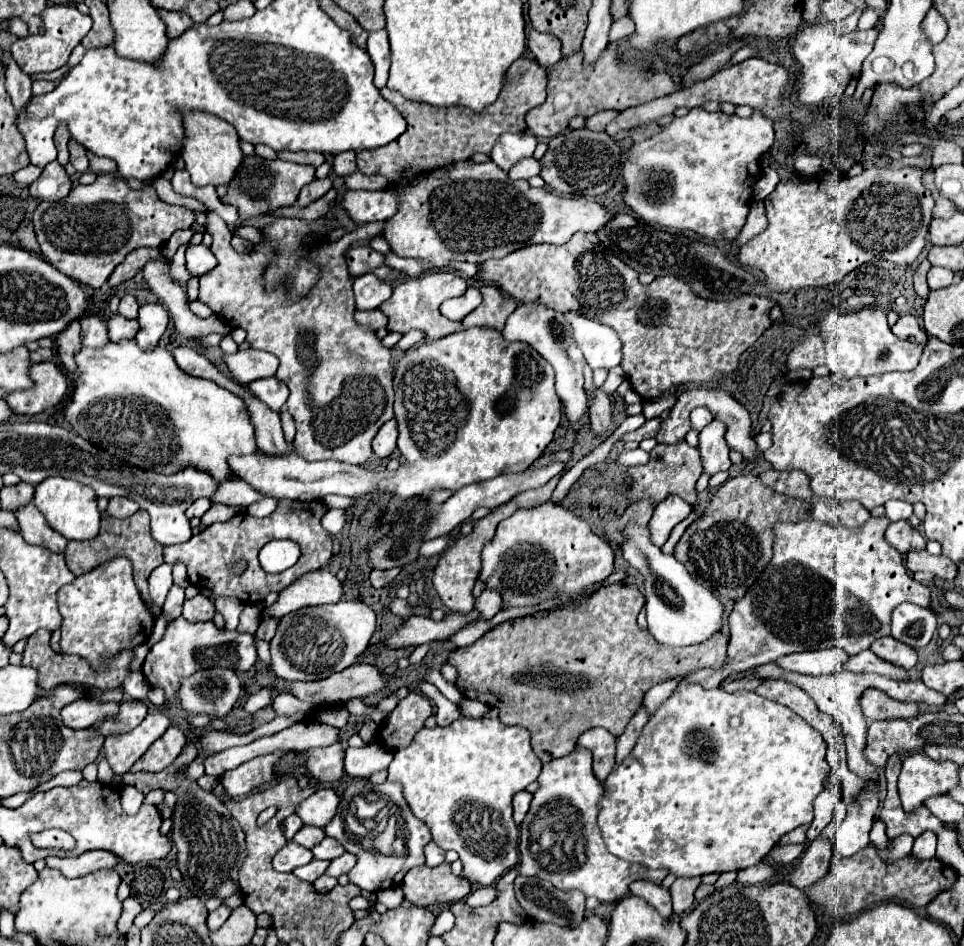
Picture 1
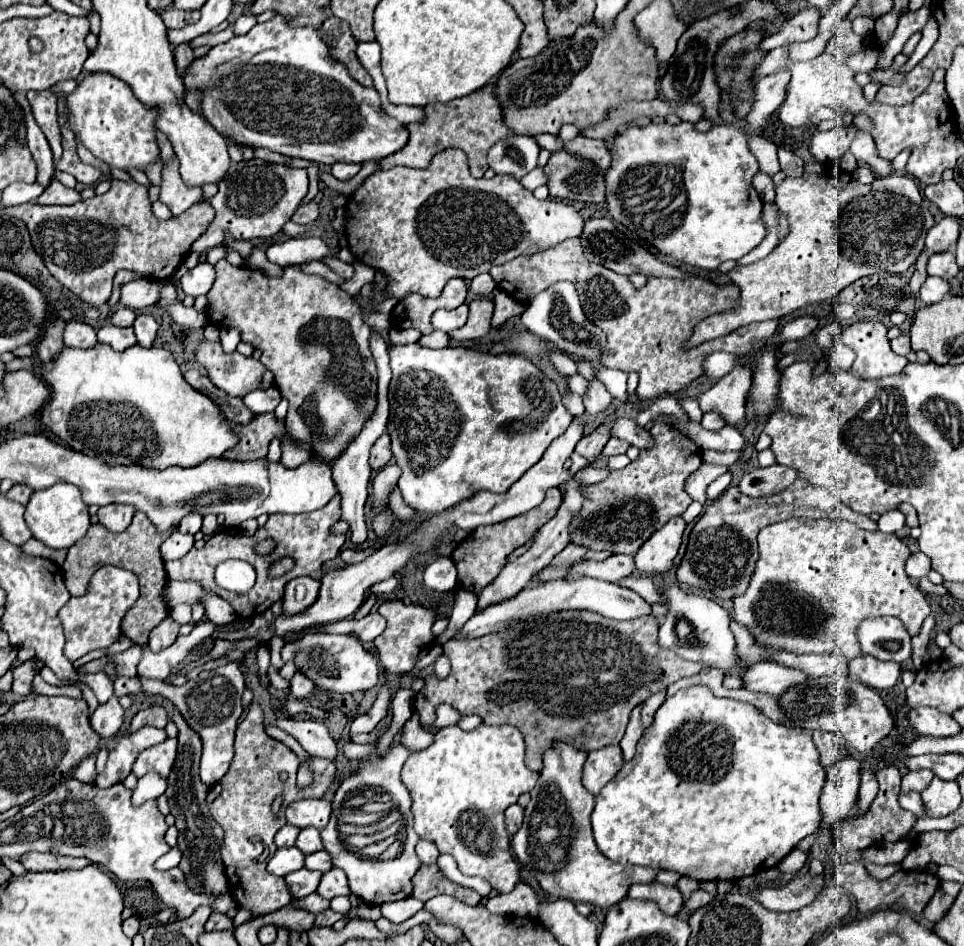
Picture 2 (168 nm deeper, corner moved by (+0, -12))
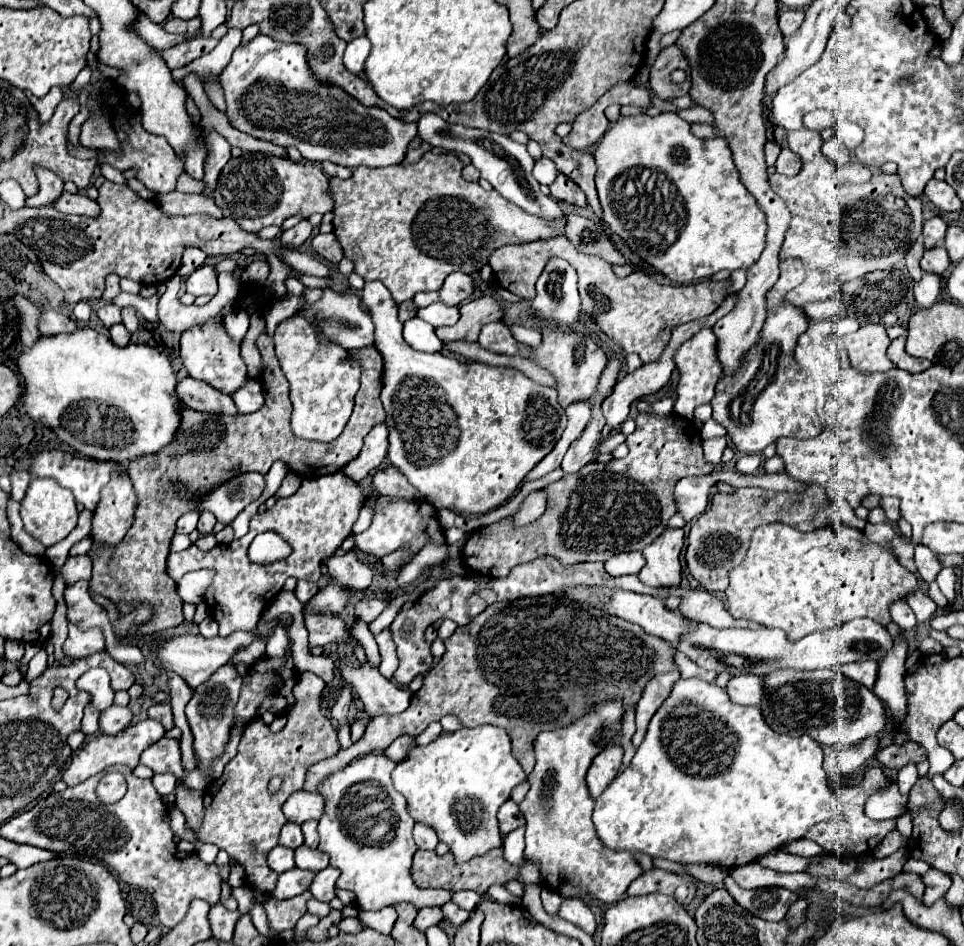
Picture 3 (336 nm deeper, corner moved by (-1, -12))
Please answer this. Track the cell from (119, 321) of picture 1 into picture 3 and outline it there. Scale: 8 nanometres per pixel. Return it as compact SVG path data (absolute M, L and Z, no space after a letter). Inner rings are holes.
M115 324L109 328L109 334L111 334L111 340L117 344L117 346L127 346L129 344L129 332L125 330L123 324Z

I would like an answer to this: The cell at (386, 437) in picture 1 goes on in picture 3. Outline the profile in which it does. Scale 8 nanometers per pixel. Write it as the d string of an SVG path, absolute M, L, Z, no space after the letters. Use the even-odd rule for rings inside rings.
M377 424L373 426L373 430L365 436L365 442L363 442L363 448L359 452L359 456L355 460L351 460L343 472L359 482L363 480L371 470L379 468L387 456L387 426L385 424Z

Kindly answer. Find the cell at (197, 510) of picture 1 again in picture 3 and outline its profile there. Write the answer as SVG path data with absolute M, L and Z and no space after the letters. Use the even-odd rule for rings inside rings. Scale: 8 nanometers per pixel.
M189 512L189 514L183 514L179 520L177 520L177 534L191 534L197 526L197 520L199 520L199 514L197 512Z

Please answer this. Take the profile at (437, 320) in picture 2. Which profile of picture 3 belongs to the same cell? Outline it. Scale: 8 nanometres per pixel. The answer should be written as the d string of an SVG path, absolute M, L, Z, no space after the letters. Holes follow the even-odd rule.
M435 302L435 304L429 304L421 310L417 310L417 316L435 328L437 326L453 326L459 320L459 310L443 304L443 302Z

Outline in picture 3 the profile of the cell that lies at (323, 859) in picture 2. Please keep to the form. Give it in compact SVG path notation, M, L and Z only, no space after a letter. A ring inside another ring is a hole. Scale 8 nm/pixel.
M303 844L295 848L295 866L303 870L319 872L329 866L329 856L325 852L319 852L317 848L309 848Z

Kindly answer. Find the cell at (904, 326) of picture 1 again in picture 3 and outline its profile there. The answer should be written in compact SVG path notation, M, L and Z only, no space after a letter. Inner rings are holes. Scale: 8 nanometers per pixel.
M905 338L893 340L891 346L889 346L889 350L887 350L887 356L889 356L889 360L891 360L897 368L901 368L901 370L905 370L905 372L911 372L911 374L923 372L923 370L927 370L927 368L931 366L929 360L919 360L919 358L913 358L913 356L909 356L909 354L905 352Z

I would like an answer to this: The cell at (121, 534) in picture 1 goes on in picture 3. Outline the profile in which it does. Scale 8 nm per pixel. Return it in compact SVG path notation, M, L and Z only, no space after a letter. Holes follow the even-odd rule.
M263 332L257 340L257 350L263 358L263 368L259 374L259 382L261 388L265 390L265 406L253 414L237 414L237 416L225 416L225 414L205 414L205 412L197 412L191 408L181 408L181 426L177 430L177 440L173 440L173 444L165 446L165 450L159 450L157 454L147 454L145 458L135 458L133 462L127 464L127 472L129 478L133 480L135 492L139 496L139 508L135 514L135 522L131 526L131 530L127 532L127 536L123 538L121 544L117 546L103 546L93 550L93 576L89 582L89 588L95 590L97 594L111 598L113 602L121 604L123 608L131 602L149 602L155 604L155 616L149 622L149 626L143 628L145 634L151 632L167 632L169 628L175 628L183 622L183 602L175 590L175 580L169 578L167 574L167 556L169 556L169 546L171 546L171 538L175 534L175 522L179 520L181 514L191 512L199 508L199 502L217 486L225 484L227 480L243 474L243 472L259 472L259 474L267 474L271 464L275 460L281 460L289 466L291 472L299 474L301 478L319 478L325 474L333 474L337 470L341 470L345 464L349 464L353 458L357 458L361 446L363 446L363 436L375 426L381 424L385 420L385 410L381 406L379 394L381 394L381 374L383 374L383 360L381 354L373 348L373 346L365 346L361 350L351 350L349 358L353 358L359 366L361 366L361 388L355 396L355 408L353 414L345 426L345 430L341 432L339 438L335 438L331 444L321 444L321 442L311 442L311 440L301 440L291 432L291 400L289 400L289 388L285 388L285 378L283 372L279 368L277 356L273 352L273 340L269 340L269 334ZM171 484L175 486L175 494L169 496L161 496L159 490L167 488Z

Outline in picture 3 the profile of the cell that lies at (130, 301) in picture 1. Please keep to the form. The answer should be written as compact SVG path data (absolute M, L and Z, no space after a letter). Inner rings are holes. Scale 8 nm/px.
M103 304L103 306L97 310L97 316L99 316L99 320L109 328L109 326L121 322L121 308L117 308L115 304Z

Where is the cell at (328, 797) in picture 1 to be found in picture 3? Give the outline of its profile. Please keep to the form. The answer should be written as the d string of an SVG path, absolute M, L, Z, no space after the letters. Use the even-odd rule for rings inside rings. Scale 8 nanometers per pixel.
M299 790L283 804L283 814L287 816L289 822L303 824L307 820L319 820L323 814L323 806L325 800L319 792Z

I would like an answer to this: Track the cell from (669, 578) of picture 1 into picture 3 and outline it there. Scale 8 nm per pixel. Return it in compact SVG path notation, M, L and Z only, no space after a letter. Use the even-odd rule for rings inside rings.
M855 618L853 622L845 622L845 626L813 632L797 642L789 642L783 630L777 628L759 628L759 630L743 630L743 628L725 628L715 630L709 624L695 622L693 630L683 638L677 646L685 652L693 662L707 670L729 670L733 676L737 674L769 674L779 668L793 668L793 670L819 670L819 668L839 668L847 662L859 660L879 660L891 648L891 636L885 626L869 620L869 618ZM739 658L739 666L731 664L731 660Z

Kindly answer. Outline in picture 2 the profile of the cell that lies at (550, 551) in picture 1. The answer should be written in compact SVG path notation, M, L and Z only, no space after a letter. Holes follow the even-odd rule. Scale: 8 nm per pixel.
M614 554L610 558L606 558L604 562L596 562L596 560L584 560L584 562L574 562L572 566L568 566L568 574L566 580L578 580L578 578L598 578L604 582L618 582L626 576L630 576L634 570L634 558L632 556L622 556L622 554Z

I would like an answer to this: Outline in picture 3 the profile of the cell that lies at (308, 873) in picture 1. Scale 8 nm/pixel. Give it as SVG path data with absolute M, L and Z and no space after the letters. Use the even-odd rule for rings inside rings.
M301 868L287 870L277 878L277 884L275 884L275 890L273 890L271 896L277 898L277 900L287 900L287 898L299 896L305 890L309 890L309 886L313 882L313 876L315 876L313 872L301 870Z

